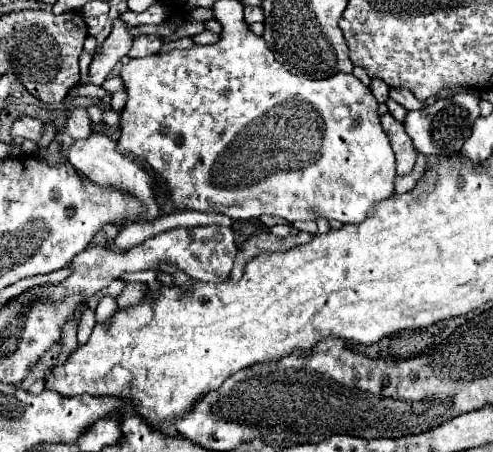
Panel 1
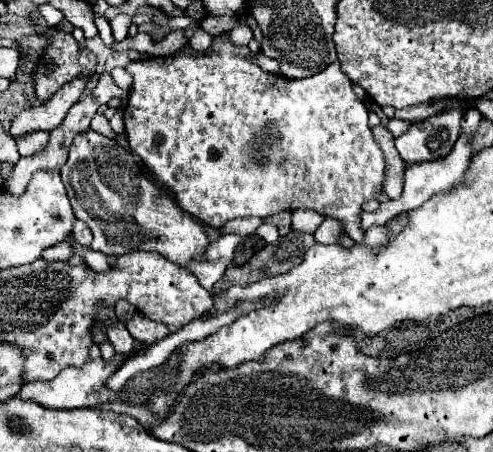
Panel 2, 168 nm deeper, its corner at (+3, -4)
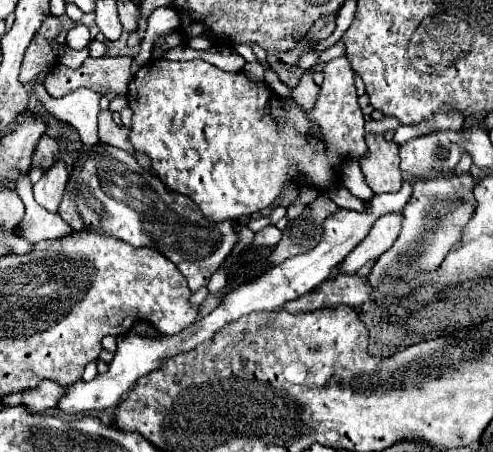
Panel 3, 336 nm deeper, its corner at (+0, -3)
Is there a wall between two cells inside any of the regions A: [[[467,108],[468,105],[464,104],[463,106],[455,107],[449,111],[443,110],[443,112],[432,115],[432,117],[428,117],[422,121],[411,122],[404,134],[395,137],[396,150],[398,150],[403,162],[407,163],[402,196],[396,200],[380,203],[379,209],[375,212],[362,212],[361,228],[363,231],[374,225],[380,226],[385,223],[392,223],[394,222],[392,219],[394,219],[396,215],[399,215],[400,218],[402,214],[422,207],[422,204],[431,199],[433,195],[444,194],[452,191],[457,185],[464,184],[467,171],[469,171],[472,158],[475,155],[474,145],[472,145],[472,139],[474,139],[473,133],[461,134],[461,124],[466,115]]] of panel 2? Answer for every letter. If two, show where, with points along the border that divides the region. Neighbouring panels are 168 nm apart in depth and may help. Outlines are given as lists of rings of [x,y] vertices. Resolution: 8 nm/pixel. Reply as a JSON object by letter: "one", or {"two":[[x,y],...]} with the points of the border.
{"A":{"two":[[460,133],[446,156],[407,165]]}}

